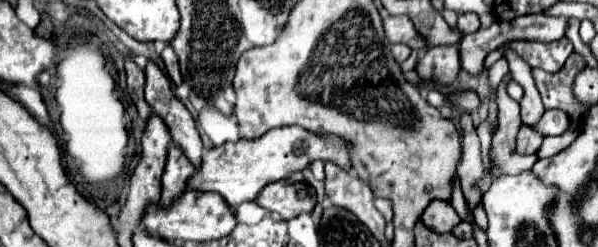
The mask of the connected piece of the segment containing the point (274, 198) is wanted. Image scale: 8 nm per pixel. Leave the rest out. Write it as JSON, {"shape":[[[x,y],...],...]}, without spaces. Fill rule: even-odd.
{"shape":[[[279,180],[263,188],[255,200],[269,212],[281,214],[283,220],[291,220],[301,212],[311,212],[315,206],[315,190],[307,182]]]}

